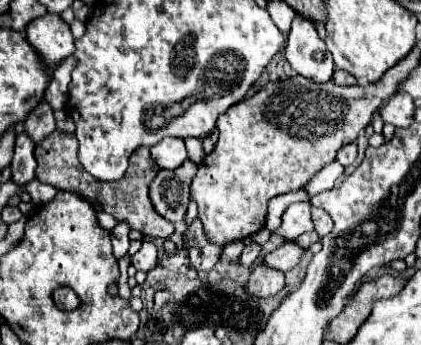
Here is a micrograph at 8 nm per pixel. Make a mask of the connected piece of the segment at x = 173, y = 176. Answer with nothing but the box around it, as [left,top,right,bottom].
[151,160,199,222]

